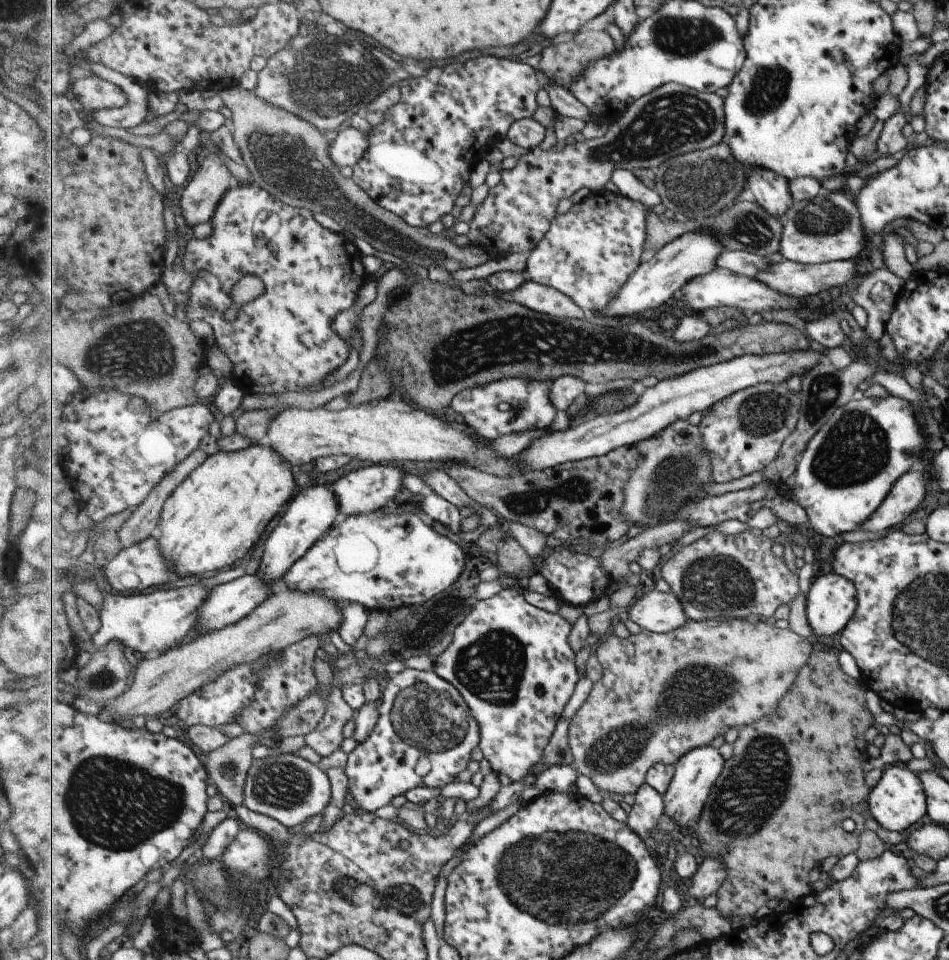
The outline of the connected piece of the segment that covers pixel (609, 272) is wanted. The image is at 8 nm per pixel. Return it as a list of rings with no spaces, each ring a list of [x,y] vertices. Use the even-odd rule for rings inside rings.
[[[609,190],[591,192],[584,201],[571,206],[565,214],[553,219],[548,234],[529,253],[526,271],[529,280],[560,290],[591,315],[605,312],[605,308],[613,304],[617,294],[621,294],[621,288],[625,288],[625,284],[644,261],[649,210],[651,207],[647,204],[631,200],[622,194],[614,194]]]

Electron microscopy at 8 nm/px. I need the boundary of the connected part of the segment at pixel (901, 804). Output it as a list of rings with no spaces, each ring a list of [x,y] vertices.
[[[903,765],[891,766],[881,773],[877,784],[869,790],[867,812],[879,827],[889,831],[902,832],[917,824],[926,814],[926,800],[921,781]]]

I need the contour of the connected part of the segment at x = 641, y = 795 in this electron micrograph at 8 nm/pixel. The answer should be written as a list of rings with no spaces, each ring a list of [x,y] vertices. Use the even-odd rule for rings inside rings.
[[[645,783],[643,787],[637,791],[634,805],[627,815],[628,825],[637,833],[645,842],[647,840],[656,842],[663,839],[657,826],[659,820],[665,812],[664,795],[657,792],[653,786]]]

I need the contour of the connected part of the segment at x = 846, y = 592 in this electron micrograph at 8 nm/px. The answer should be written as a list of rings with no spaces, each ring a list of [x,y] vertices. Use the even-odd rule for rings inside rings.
[[[831,572],[816,576],[811,580],[807,598],[812,632],[816,636],[837,634],[851,618],[855,604],[855,588],[848,577],[841,578]]]

